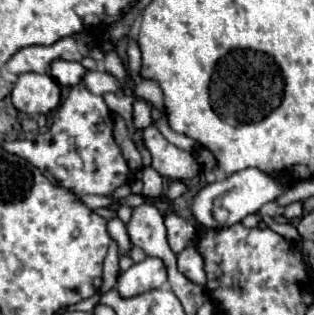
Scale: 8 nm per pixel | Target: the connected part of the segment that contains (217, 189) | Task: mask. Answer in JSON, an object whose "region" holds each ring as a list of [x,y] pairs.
{"region":[[[245,168],[241,172],[235,172],[231,176],[227,176],[225,180],[221,182],[213,182],[213,184],[207,184],[205,188],[201,188],[193,200],[191,200],[191,212],[193,212],[193,218],[195,218],[195,224],[201,226],[201,230],[215,230],[215,228],[221,228],[215,220],[213,220],[213,206],[223,206],[229,210],[229,220],[227,220],[227,226],[233,226],[237,222],[241,222],[247,214],[253,214],[257,212],[263,204],[275,200],[277,196],[281,196],[285,190],[289,188],[289,178],[279,174],[279,176],[269,176],[269,174],[263,174],[261,170],[257,168]]]}

